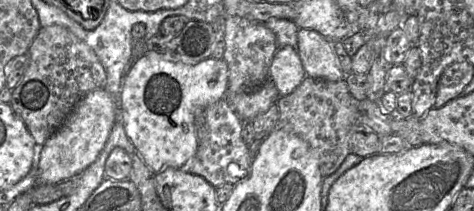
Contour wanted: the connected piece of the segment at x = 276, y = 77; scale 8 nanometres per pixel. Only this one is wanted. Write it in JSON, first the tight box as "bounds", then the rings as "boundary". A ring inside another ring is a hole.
{"bounds":[269,46,305,96],"boundary":[[[291,46],[278,48],[269,69],[269,79],[275,84],[280,96],[293,92],[305,77],[298,52]]]}

